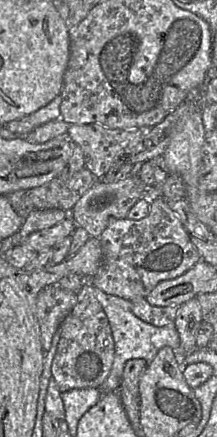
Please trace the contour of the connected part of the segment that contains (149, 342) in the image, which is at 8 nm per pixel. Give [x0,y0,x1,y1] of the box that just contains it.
[94,288,180,392]

